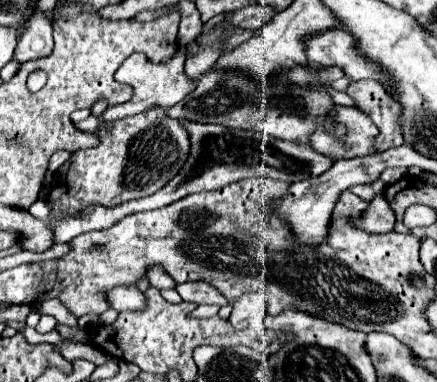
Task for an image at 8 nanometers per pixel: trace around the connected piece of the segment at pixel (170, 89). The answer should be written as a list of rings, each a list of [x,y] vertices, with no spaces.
[[[176,52],[176,56],[168,64],[154,64],[144,54],[132,54],[118,68],[116,80],[128,82],[134,88],[134,96],[124,104],[108,106],[104,116],[102,116],[102,120],[106,120],[106,122],[120,120],[120,118],[126,118],[126,116],[134,116],[134,114],[140,114],[148,108],[154,108],[154,106],[170,108],[170,106],[178,104],[192,90],[192,86],[196,86],[196,82],[192,82],[184,76],[184,60],[180,60],[180,52]]]

